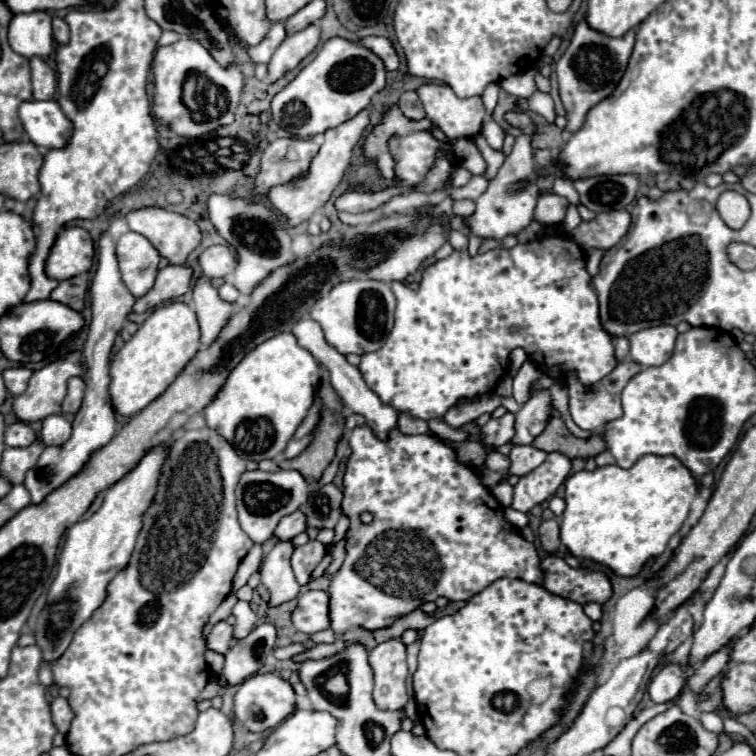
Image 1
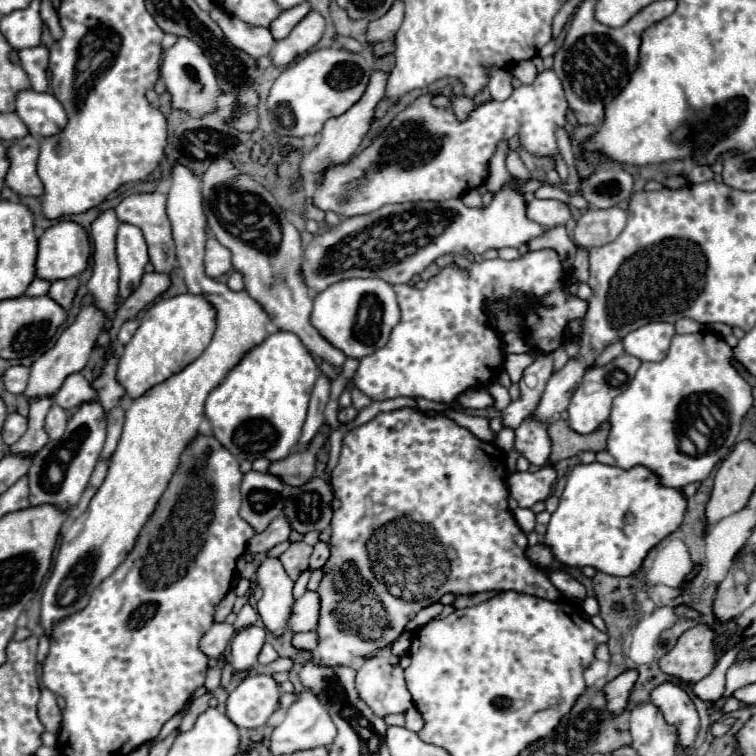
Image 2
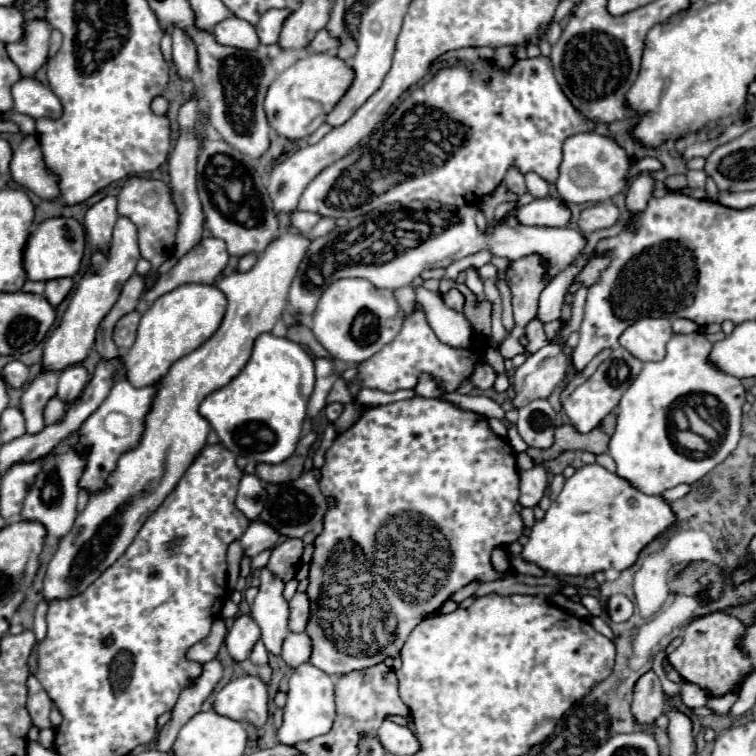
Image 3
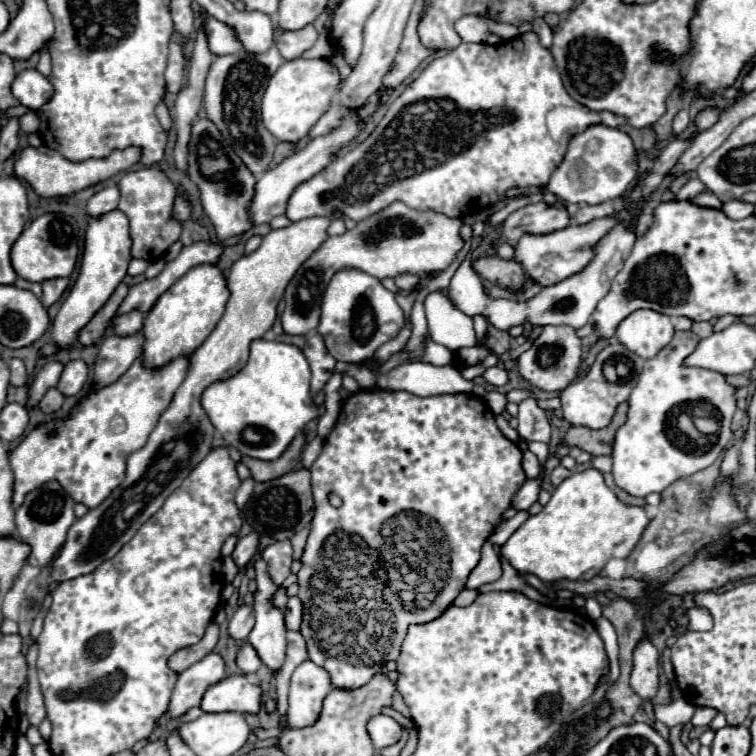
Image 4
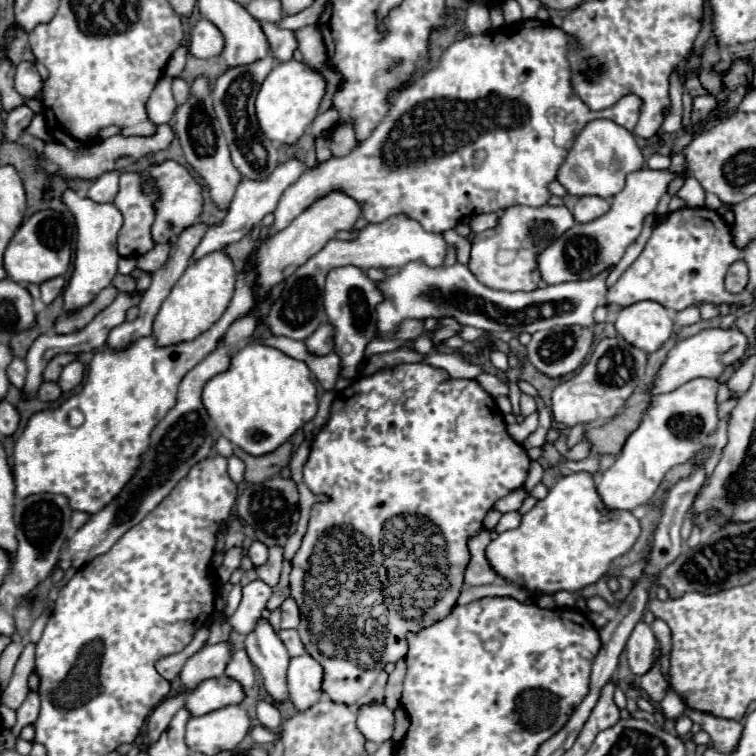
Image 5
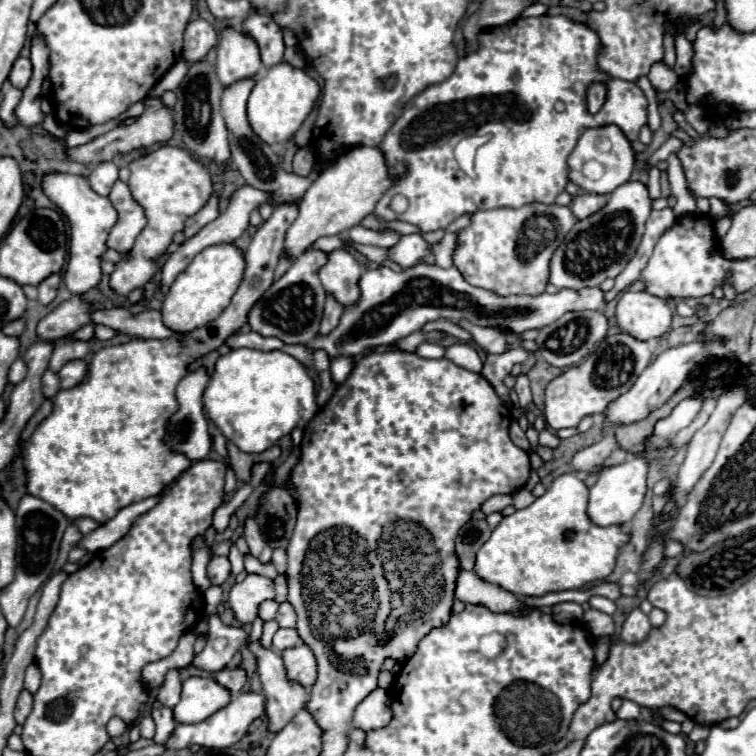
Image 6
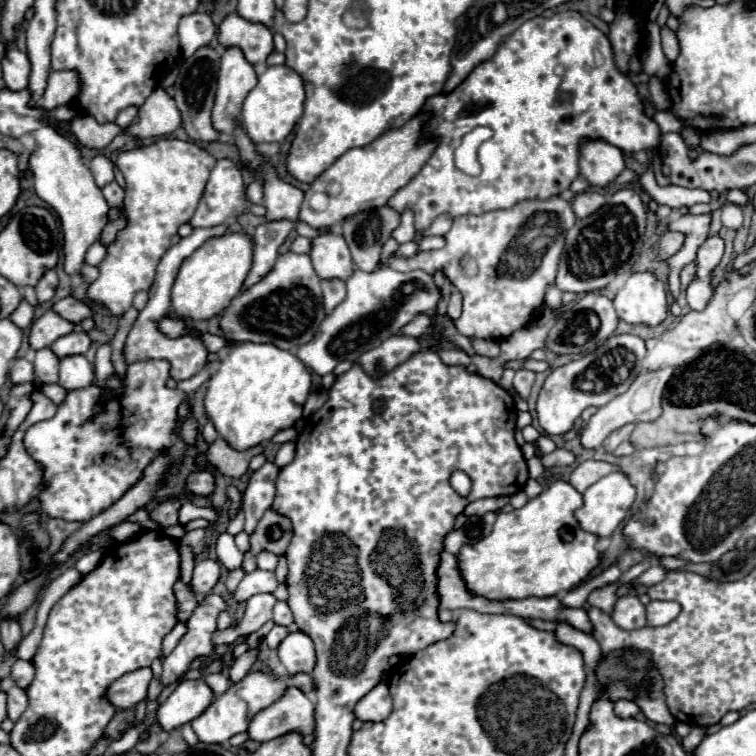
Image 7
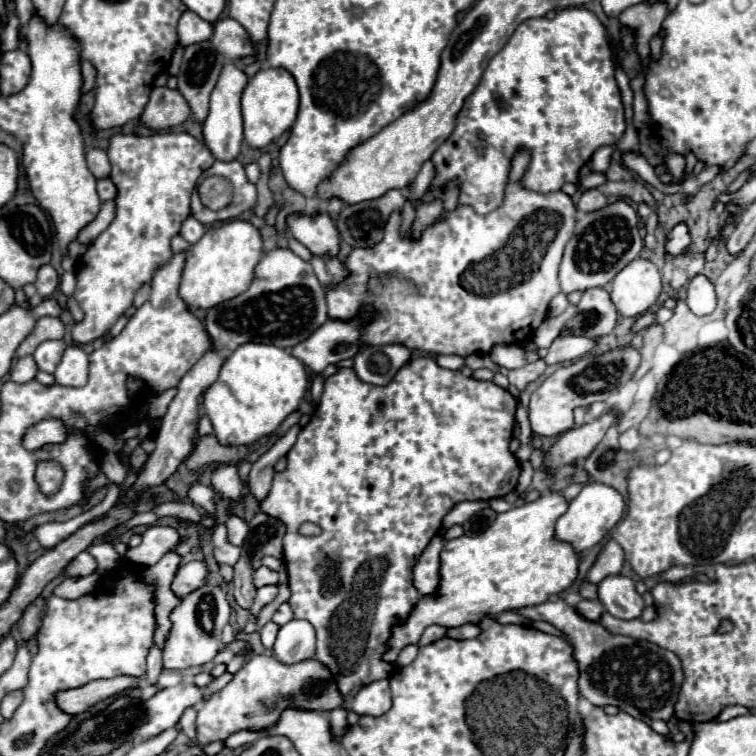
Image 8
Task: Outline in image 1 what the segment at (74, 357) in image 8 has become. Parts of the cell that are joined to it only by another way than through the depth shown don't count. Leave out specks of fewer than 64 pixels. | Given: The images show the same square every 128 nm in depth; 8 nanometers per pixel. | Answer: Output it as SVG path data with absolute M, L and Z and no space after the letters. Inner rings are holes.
M76 376L68 382L68 394L62 404L62 414L76 414L80 410L82 398L84 398L84 380Z

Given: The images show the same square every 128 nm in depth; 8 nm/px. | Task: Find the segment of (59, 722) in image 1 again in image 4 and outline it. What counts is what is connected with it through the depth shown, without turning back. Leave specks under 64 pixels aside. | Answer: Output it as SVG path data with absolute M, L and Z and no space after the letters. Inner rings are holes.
M36 644L26 654L28 660L28 686L26 686L26 718L32 726L40 726L40 722L46 718L44 708L44 696L38 684L36 676Z

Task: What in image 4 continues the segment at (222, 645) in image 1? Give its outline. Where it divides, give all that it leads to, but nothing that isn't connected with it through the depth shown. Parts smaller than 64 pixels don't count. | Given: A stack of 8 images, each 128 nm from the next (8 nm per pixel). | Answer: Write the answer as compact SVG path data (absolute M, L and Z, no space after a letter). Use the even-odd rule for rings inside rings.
M212 622L212 624L206 628L204 638L202 638L198 644L188 646L188 648L182 648L182 650L178 650L176 654L172 654L170 660L168 660L168 666L170 666L174 672L178 672L178 674L184 672L184 670L190 668L194 662L200 662L208 652L212 652L214 646L216 646L216 642L218 642L218 638L220 638L220 628L218 628L216 622Z

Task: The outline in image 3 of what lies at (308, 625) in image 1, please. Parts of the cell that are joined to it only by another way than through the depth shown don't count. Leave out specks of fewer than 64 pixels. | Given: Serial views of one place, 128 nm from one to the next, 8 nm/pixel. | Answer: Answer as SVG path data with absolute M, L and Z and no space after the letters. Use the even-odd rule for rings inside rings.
M298 592L292 600L290 600L290 620L288 626L292 632L304 632L306 624L308 624L308 616L310 616L310 600L306 592Z

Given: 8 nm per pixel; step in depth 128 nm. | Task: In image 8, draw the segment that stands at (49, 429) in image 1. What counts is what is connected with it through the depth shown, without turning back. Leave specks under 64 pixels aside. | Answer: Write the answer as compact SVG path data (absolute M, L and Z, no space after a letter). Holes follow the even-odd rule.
M48 340L48 342L42 342L36 348L36 352L32 354L34 360L36 360L38 370L52 374L58 368L60 360L62 360L64 348L66 348L66 342L64 340Z

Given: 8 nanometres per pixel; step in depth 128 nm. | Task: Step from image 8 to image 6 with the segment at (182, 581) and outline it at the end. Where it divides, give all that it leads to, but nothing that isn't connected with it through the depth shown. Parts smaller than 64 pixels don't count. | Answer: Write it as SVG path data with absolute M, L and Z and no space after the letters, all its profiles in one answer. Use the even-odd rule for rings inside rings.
M216 556L208 564L208 576L212 584L222 584L230 576L230 560L226 556Z

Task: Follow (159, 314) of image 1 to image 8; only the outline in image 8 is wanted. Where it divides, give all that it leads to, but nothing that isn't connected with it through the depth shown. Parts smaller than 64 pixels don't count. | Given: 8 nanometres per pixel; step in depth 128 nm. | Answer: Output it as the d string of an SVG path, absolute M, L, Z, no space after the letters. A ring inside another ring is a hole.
M230 220L222 226L210 228L186 254L186 266L182 272L178 294L192 310L208 310L216 304L232 300L248 290L260 256L262 238L250 222Z

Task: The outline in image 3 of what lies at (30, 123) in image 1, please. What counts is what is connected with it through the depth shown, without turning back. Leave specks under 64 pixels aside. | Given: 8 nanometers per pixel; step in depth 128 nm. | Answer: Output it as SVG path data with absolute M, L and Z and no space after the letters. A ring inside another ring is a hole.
M22 78L20 82L16 82L12 86L12 98L14 110L34 120L40 120L44 116L60 116L62 112L56 94L36 78Z

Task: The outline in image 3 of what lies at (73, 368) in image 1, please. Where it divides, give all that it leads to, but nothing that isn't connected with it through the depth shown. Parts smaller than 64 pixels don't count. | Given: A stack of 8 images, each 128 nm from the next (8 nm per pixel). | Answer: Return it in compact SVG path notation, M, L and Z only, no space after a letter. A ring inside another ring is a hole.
M120 216L114 226L114 236L110 244L108 256L94 254L92 256L92 274L82 278L78 284L68 310L60 322L60 326L54 330L54 334L44 344L44 354L40 360L40 372L62 372L68 366L82 364L96 340L96 330L104 316L112 310L112 304L116 304L120 296L120 288L126 284L126 280L136 272L136 264L140 260L140 248L138 248L138 236L136 226Z

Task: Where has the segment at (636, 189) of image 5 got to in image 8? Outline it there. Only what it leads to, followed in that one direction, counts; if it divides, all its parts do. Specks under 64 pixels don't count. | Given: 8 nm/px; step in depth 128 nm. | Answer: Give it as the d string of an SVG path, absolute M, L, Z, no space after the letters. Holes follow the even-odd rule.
M616 200L596 212L580 214L574 236L566 244L560 264L560 290L564 294L570 294L574 290L584 292L588 288L604 288L622 268L640 258L642 236L638 222L638 212L626 200Z

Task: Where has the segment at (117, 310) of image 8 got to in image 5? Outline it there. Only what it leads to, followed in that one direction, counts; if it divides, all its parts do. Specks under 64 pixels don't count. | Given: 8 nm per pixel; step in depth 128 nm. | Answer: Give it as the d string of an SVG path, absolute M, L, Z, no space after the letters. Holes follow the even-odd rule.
M166 160L158 166L152 166L142 172L142 176L152 176L156 180L156 186L162 190L162 198L156 204L156 222L152 226L154 242L168 242L172 234L180 234L186 226L192 226L198 222L198 216L202 212L202 186L192 178L192 174L180 166L174 160ZM58 354L58 356L54 356L50 360L50 364L46 366L46 370L44 370L44 376L42 376L44 382L56 382L58 376L60 376L60 372L62 372L62 368L66 364L70 364L72 360L76 360L74 354Z

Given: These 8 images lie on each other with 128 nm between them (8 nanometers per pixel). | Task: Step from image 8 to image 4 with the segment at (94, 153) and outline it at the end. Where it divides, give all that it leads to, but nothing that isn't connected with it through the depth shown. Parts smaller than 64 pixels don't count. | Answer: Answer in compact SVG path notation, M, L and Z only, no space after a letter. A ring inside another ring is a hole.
M106 186L104 190L96 192L88 204L86 204L86 214L88 216L104 216L104 212L112 212L118 208L120 192L118 186Z

